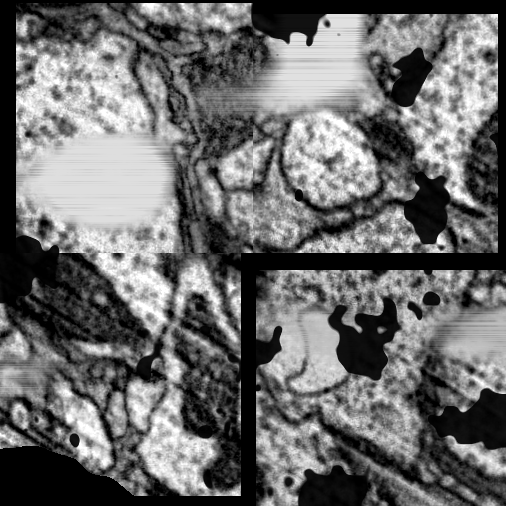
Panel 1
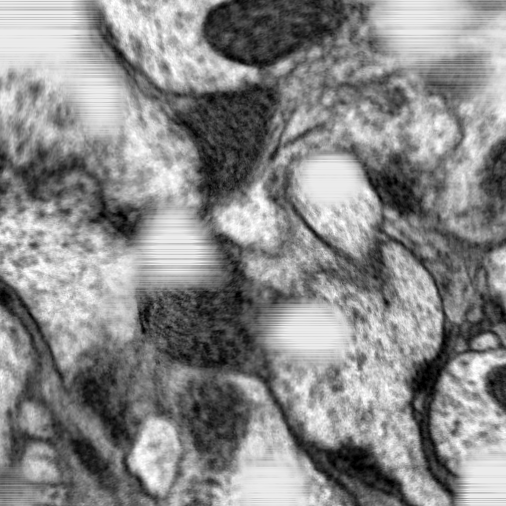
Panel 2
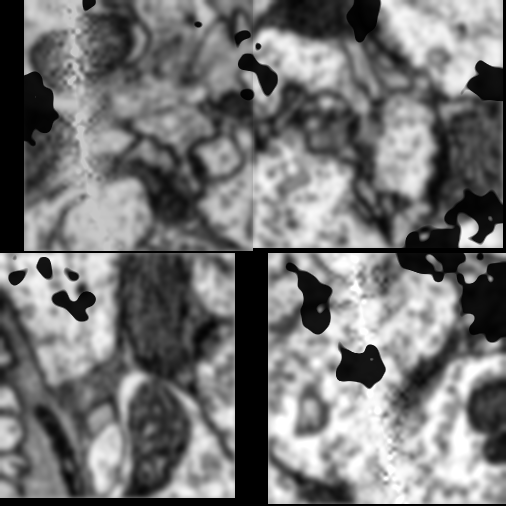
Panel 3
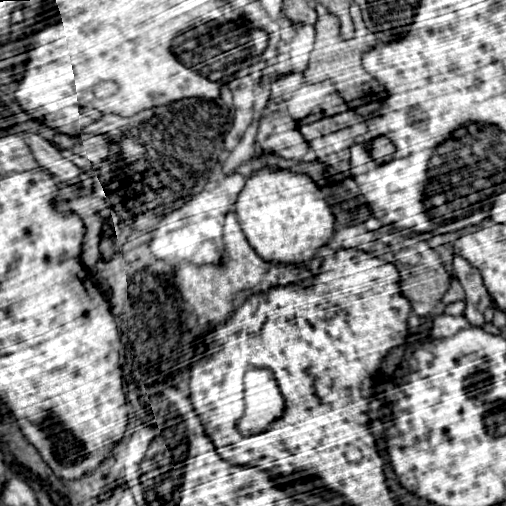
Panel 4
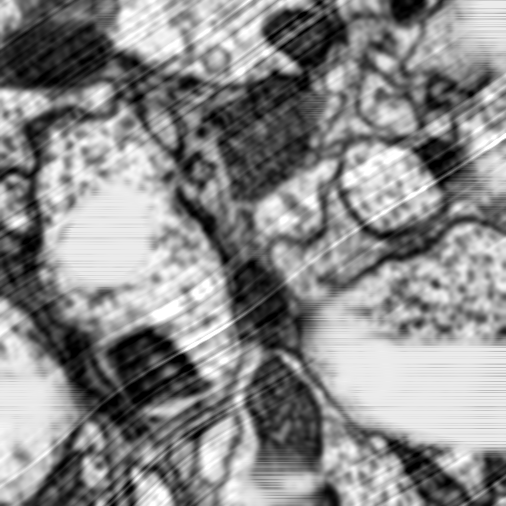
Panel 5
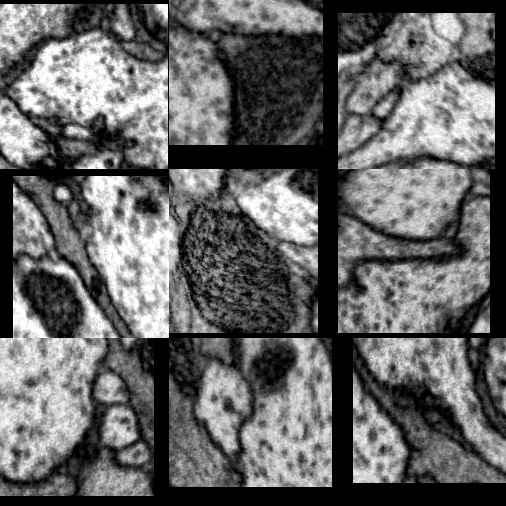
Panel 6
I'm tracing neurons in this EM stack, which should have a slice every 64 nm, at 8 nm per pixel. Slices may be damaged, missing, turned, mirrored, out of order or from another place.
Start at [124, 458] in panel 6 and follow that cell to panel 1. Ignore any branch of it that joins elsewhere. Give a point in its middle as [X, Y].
[18, 413]

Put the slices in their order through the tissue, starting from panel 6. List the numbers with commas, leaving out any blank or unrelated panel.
6, 2, 3, 4, 5, 1

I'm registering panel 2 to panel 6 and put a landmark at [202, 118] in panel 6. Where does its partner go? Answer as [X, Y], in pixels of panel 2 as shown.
[182, 178]

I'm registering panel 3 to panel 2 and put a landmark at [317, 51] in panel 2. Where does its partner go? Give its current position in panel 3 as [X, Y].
[119, 85]

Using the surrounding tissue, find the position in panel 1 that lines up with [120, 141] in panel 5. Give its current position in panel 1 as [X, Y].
[100, 76]

